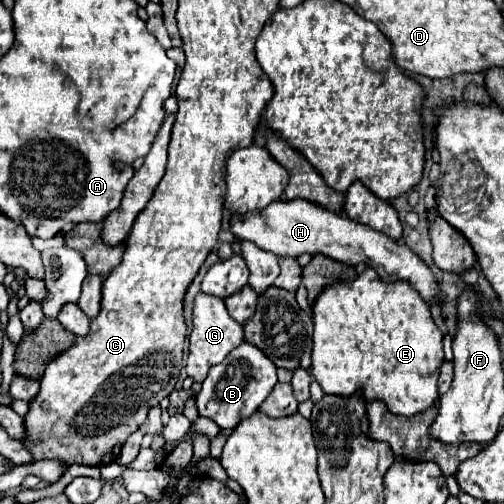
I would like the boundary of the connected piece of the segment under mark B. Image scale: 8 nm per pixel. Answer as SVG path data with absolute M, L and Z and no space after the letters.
M244 341L228 353L228 357L210 369L208 377L202 383L202 389L196 395L196 407L200 417L212 419L220 429L234 429L242 419L250 417L258 405L268 397L276 385L276 367L260 349Z

